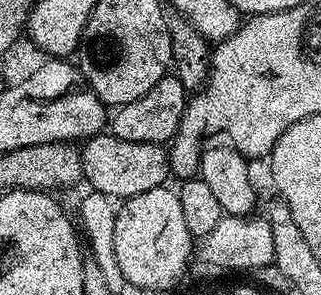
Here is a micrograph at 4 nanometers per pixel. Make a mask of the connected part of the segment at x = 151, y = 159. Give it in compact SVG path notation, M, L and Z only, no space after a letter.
M109 134L91 136L81 145L82 180L90 183L93 191L101 196L128 200L153 188L161 188L171 175L168 152L163 145L152 142L124 142Z

